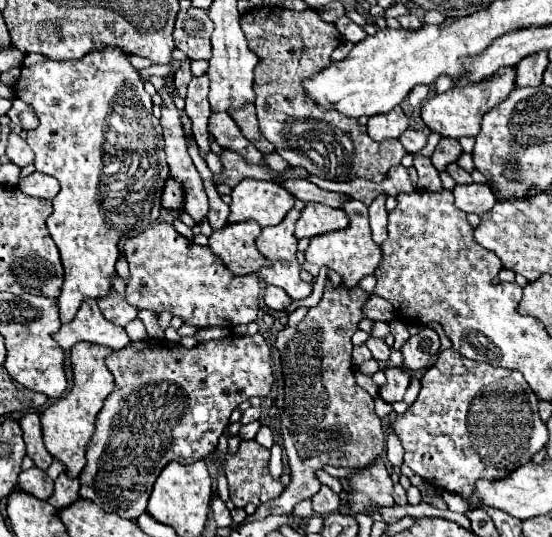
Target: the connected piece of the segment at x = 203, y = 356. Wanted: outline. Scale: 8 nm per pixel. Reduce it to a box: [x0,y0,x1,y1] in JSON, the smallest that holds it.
[79,333,273,521]

